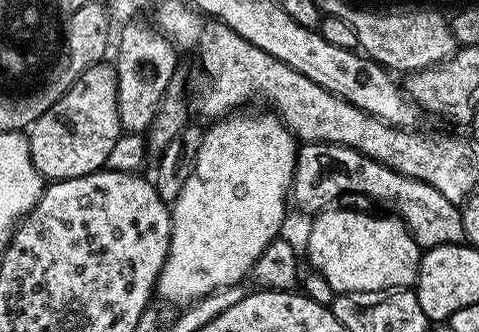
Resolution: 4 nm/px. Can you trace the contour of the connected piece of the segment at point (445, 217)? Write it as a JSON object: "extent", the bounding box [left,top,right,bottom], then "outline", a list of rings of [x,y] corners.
{"extent":[290,143,463,249],"outline":[[[304,143],[298,148],[295,157],[295,172],[291,182],[290,202],[303,211],[318,213],[330,208],[334,199],[342,195],[364,195],[367,199],[376,199],[384,203],[388,212],[402,219],[409,233],[421,249],[462,244],[463,215],[453,201],[448,201],[433,185],[405,177],[361,153],[357,149],[332,143]]]}

